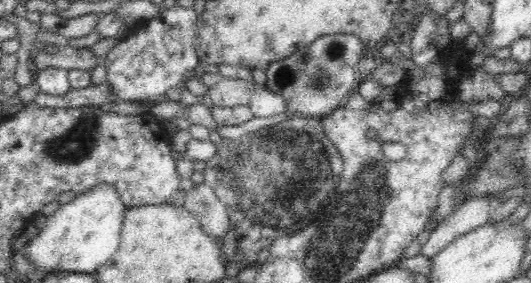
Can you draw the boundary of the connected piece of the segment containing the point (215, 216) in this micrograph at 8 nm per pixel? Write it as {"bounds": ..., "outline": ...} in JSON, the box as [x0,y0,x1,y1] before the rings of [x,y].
{"bounds":[184,182,230,241],"outline":[[[203,182],[186,191],[186,197],[184,208],[199,217],[203,233],[221,241],[229,230],[230,218],[216,192]]]}

